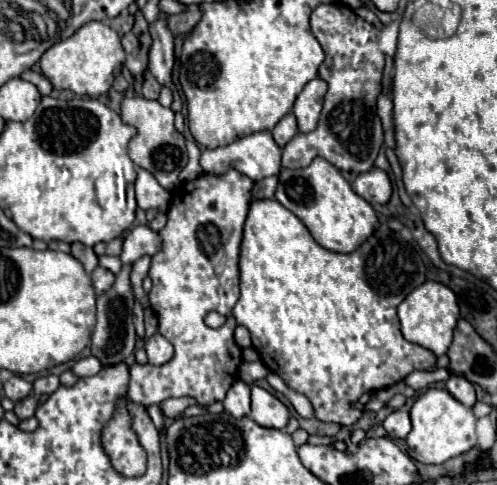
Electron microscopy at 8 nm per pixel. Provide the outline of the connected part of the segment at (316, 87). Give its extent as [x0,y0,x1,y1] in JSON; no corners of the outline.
[292,78,328,132]

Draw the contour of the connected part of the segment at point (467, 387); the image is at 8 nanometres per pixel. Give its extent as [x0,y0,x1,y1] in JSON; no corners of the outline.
[446,374,476,406]

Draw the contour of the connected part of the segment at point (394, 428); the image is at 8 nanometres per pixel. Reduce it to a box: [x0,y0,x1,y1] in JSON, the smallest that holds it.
[384,410,410,438]

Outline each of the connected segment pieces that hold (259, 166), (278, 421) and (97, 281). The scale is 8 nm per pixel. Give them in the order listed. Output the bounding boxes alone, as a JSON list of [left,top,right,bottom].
[[200,130,282,182],[250,386,290,428],[92,266,114,294]]

